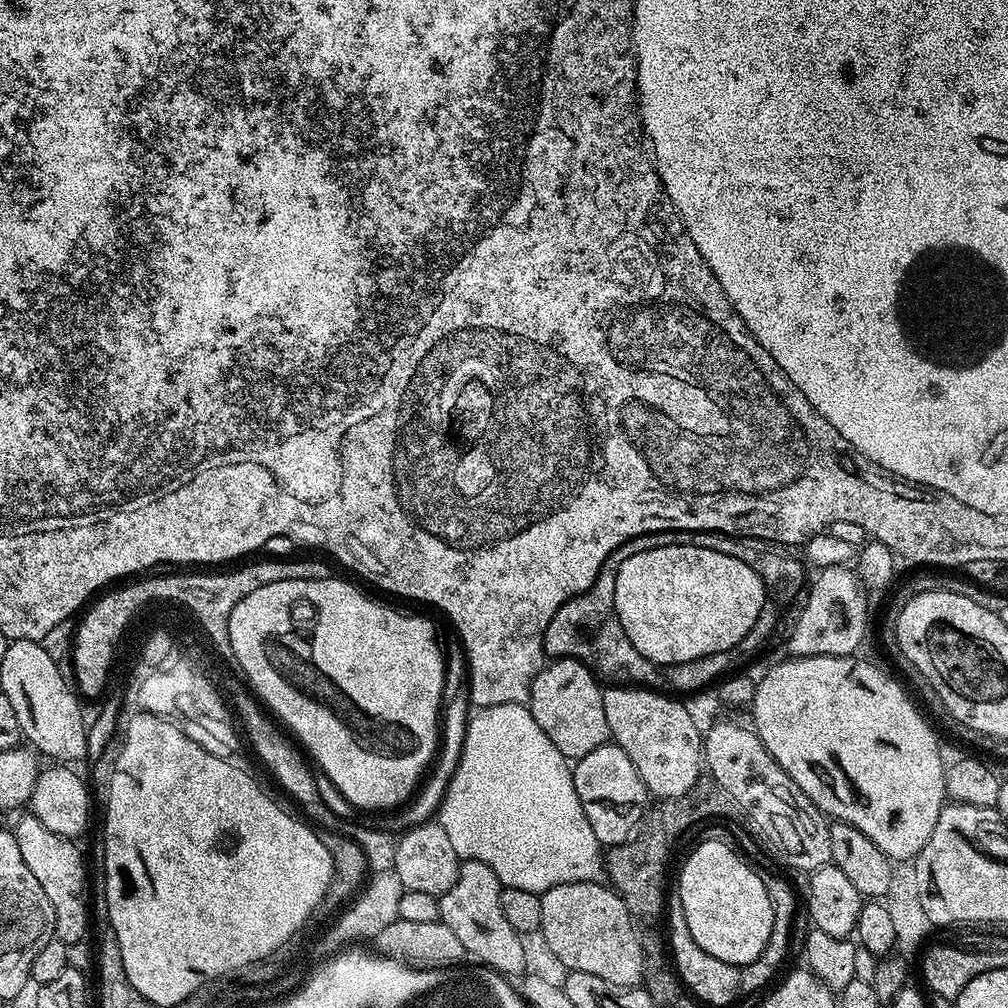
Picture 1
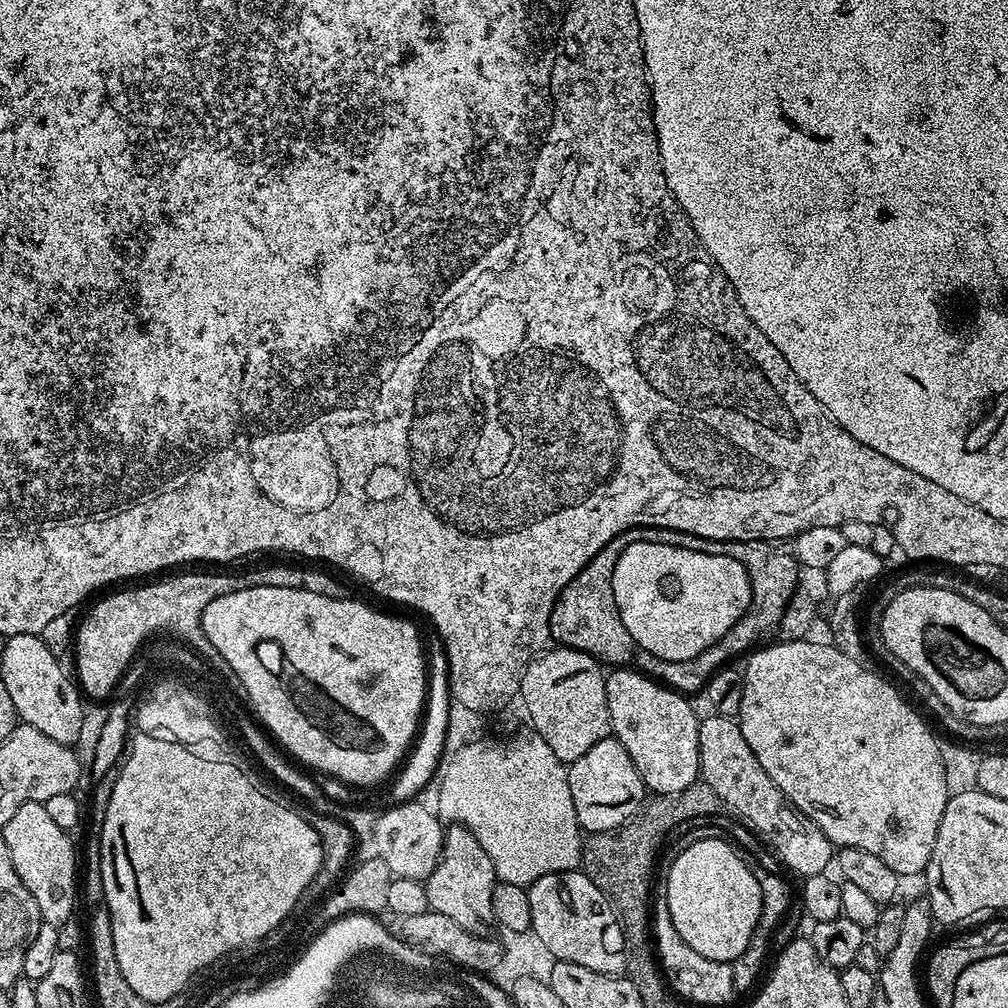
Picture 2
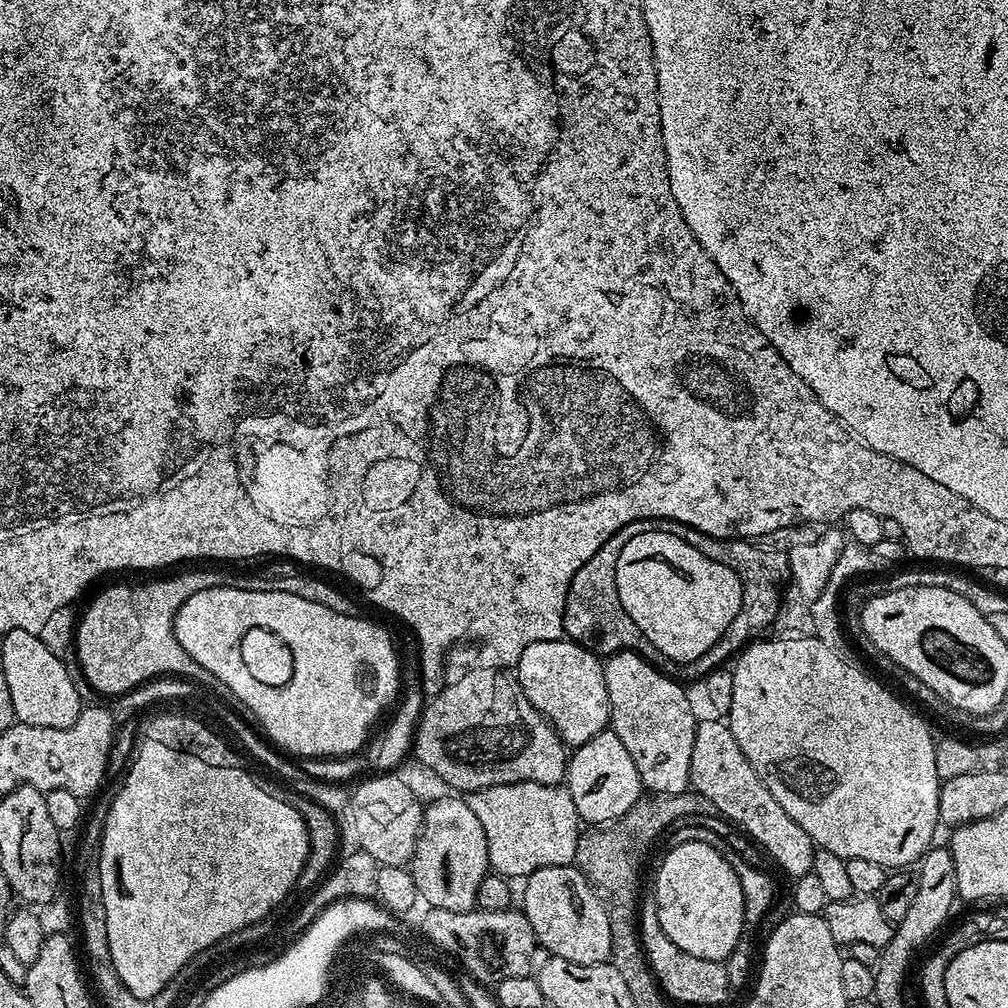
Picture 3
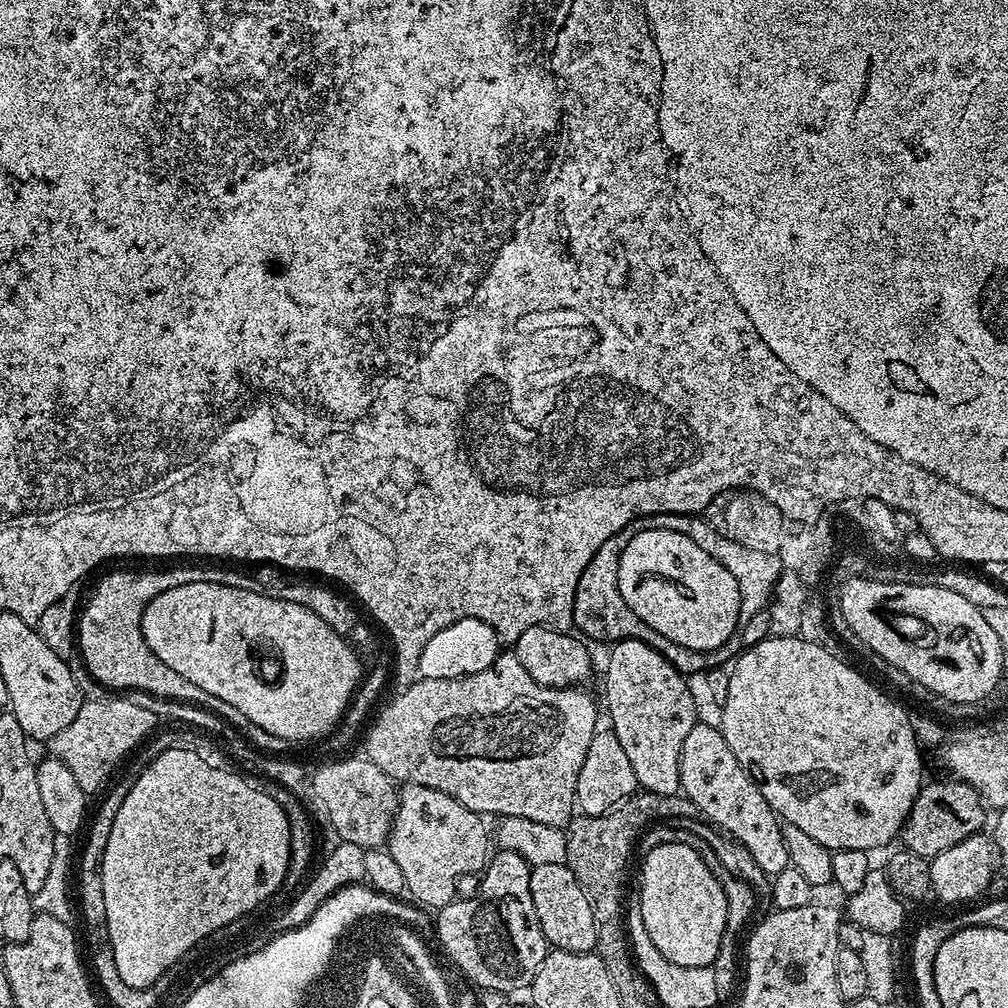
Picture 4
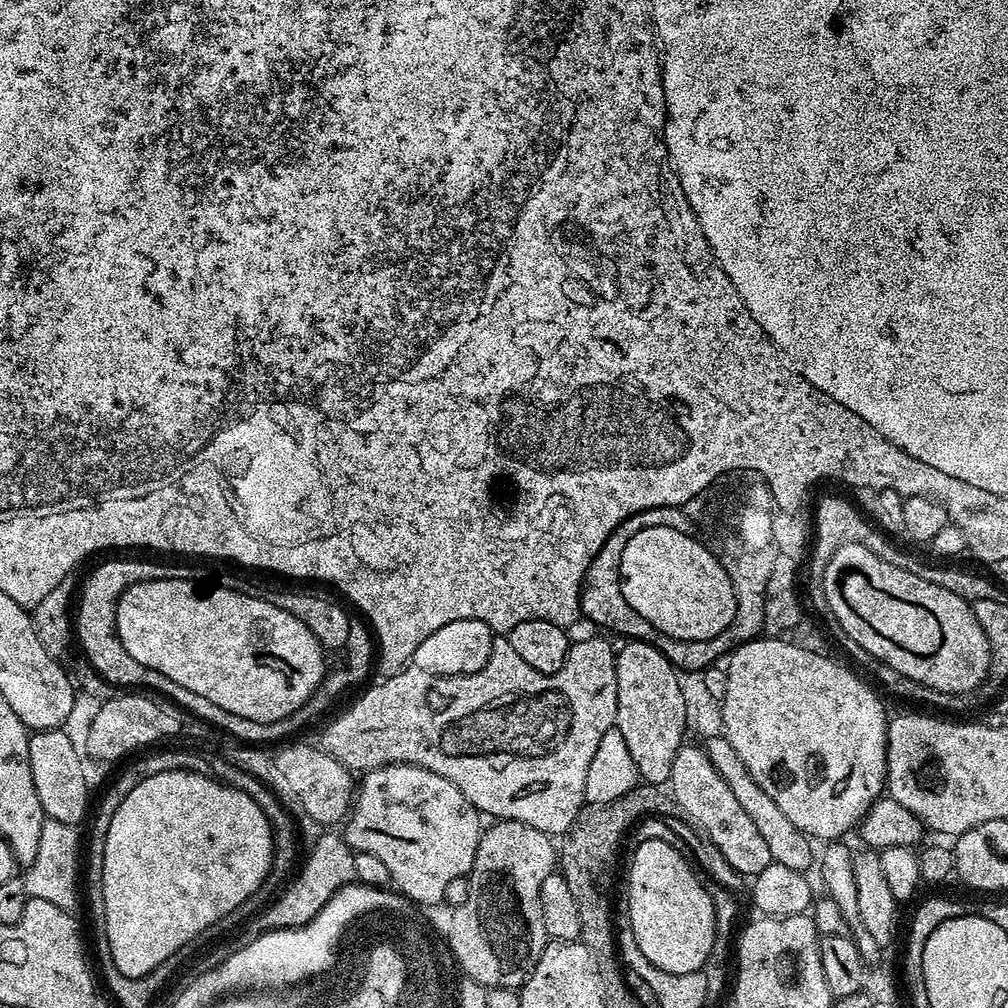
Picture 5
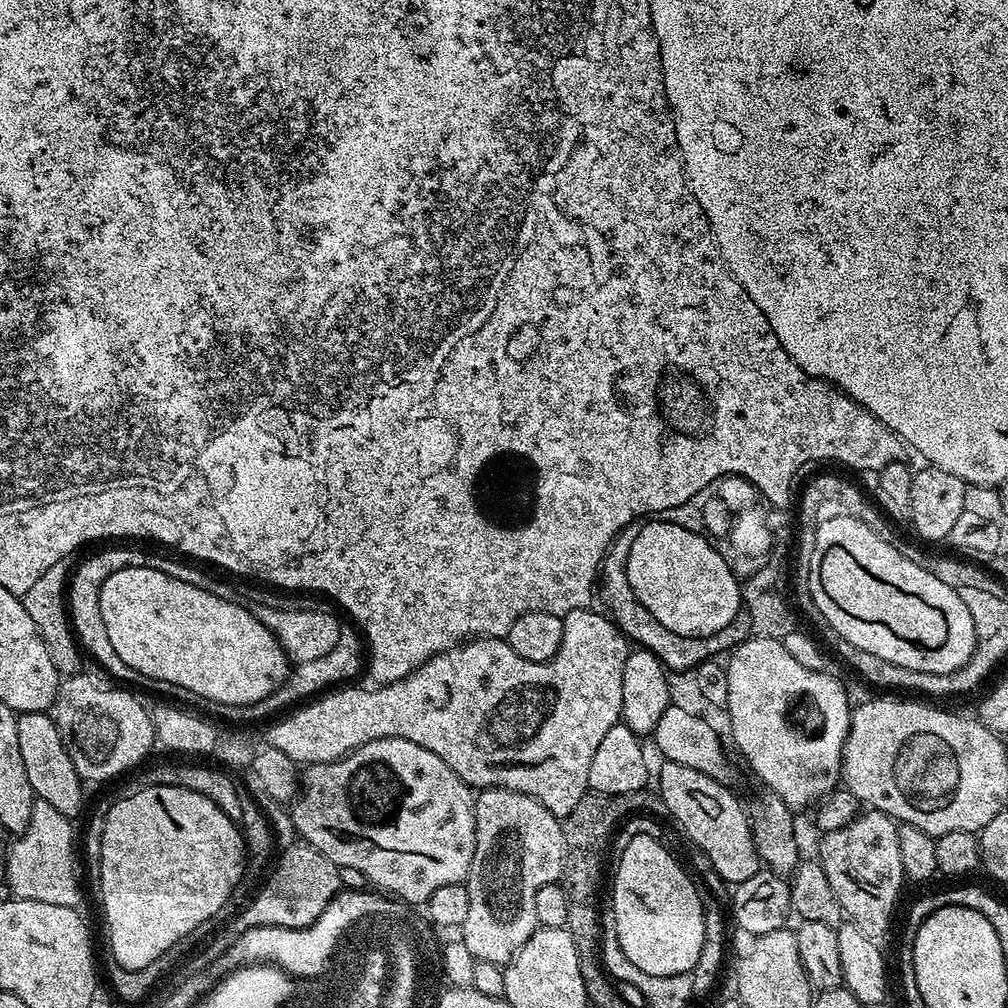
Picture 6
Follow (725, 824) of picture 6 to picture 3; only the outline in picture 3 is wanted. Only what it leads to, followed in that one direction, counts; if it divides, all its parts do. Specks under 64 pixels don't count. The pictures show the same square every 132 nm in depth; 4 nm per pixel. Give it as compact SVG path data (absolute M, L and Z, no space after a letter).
M724 720L699 722L694 734L694 754L690 758L690 784L702 798L714 802L717 813L728 820L733 820L752 840L757 840L764 847L764 852L785 872L789 878L805 876L812 871L816 845L810 834L778 806L774 794L766 790L762 778L750 766L742 746L734 738Z

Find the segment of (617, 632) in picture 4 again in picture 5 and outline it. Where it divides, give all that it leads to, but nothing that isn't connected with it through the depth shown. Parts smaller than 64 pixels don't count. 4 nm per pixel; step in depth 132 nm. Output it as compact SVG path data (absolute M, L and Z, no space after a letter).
M595 557L591 560L583 578L583 586L580 590L580 611L586 620L588 618L602 628L601 631L608 630L626 636L624 638L628 640L642 640L647 644L654 644L677 671L698 671L698 640L674 639L672 636L662 634L630 606L625 595L622 594L622 588L600 588L600 560Z

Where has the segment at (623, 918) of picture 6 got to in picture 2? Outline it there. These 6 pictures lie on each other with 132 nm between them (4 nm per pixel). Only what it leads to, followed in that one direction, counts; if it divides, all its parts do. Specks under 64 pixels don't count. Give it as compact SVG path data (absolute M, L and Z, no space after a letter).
M724 838L698 840L671 861L668 868L668 909L674 930L702 958L733 962L746 950L763 910L760 878Z

